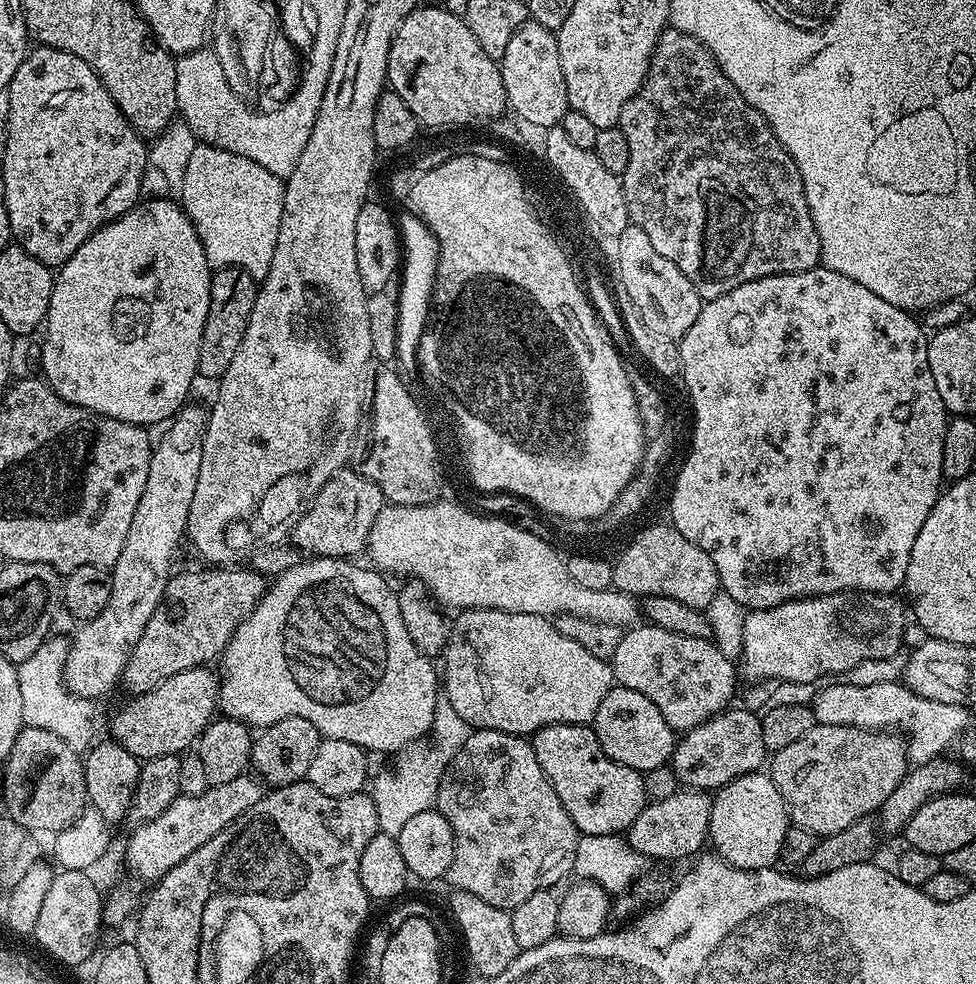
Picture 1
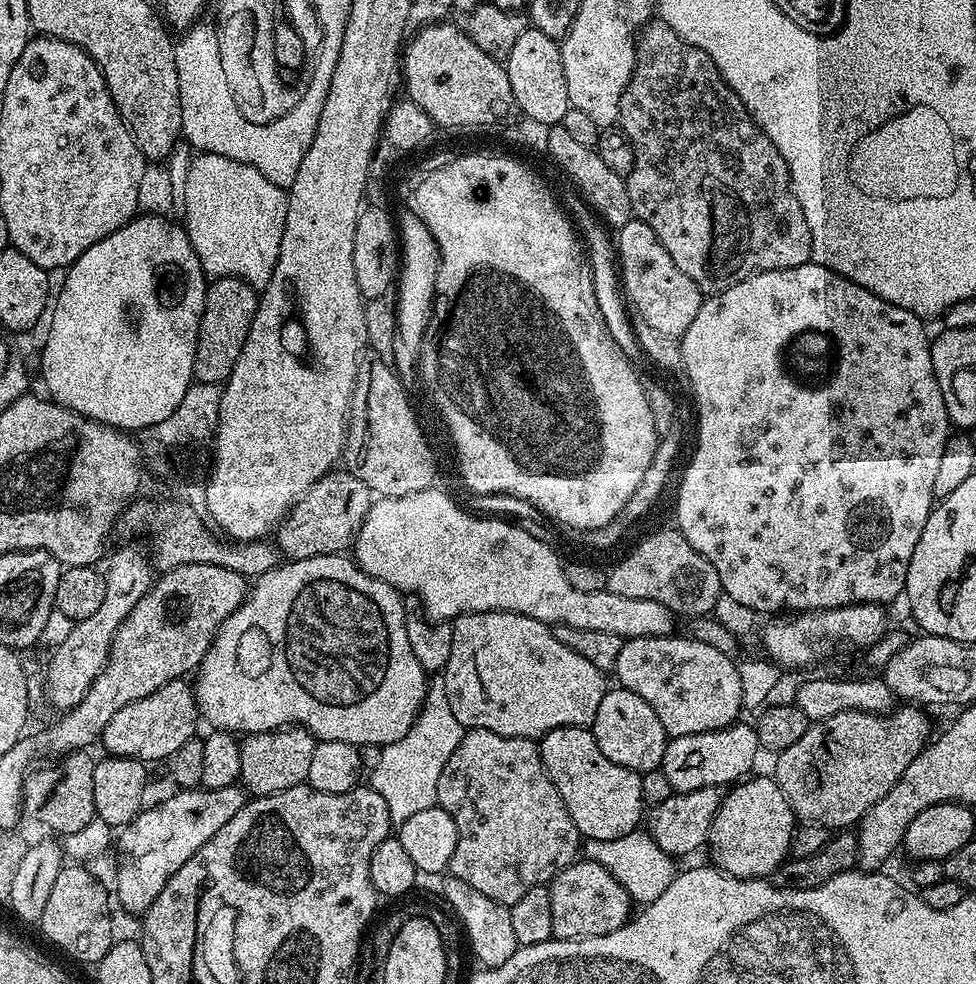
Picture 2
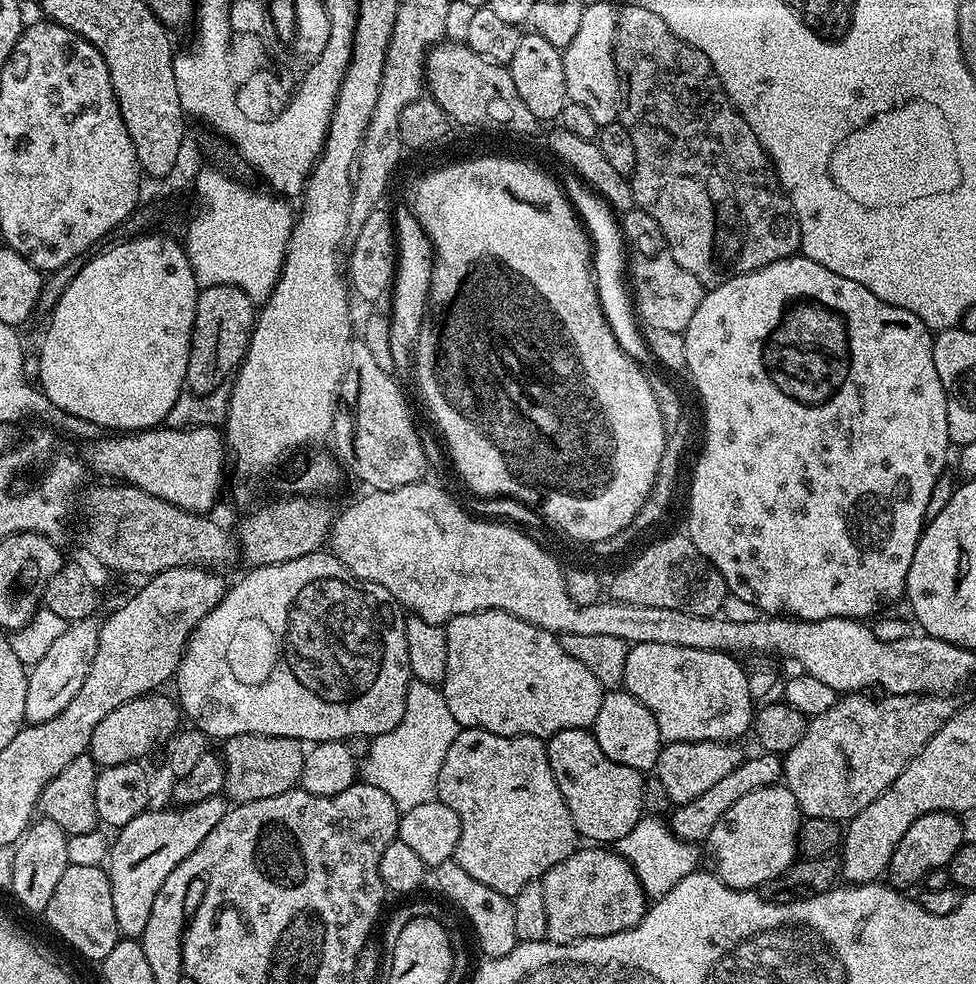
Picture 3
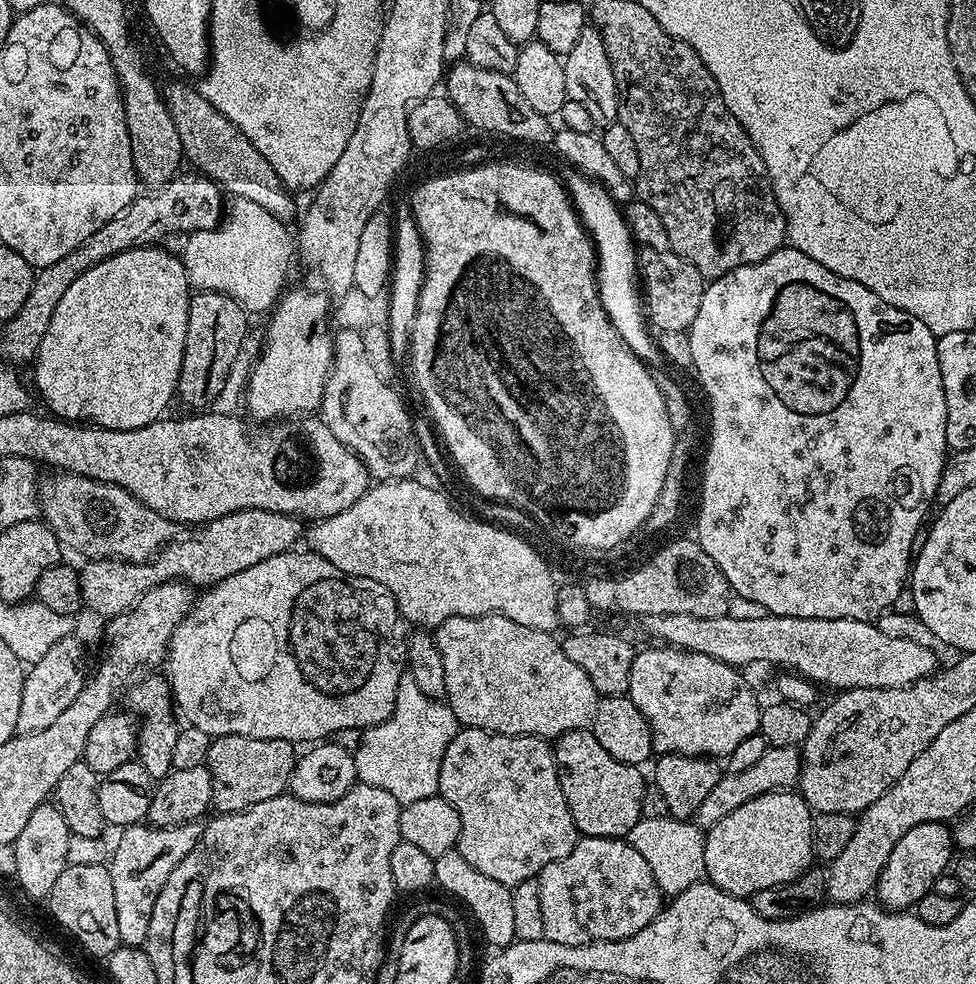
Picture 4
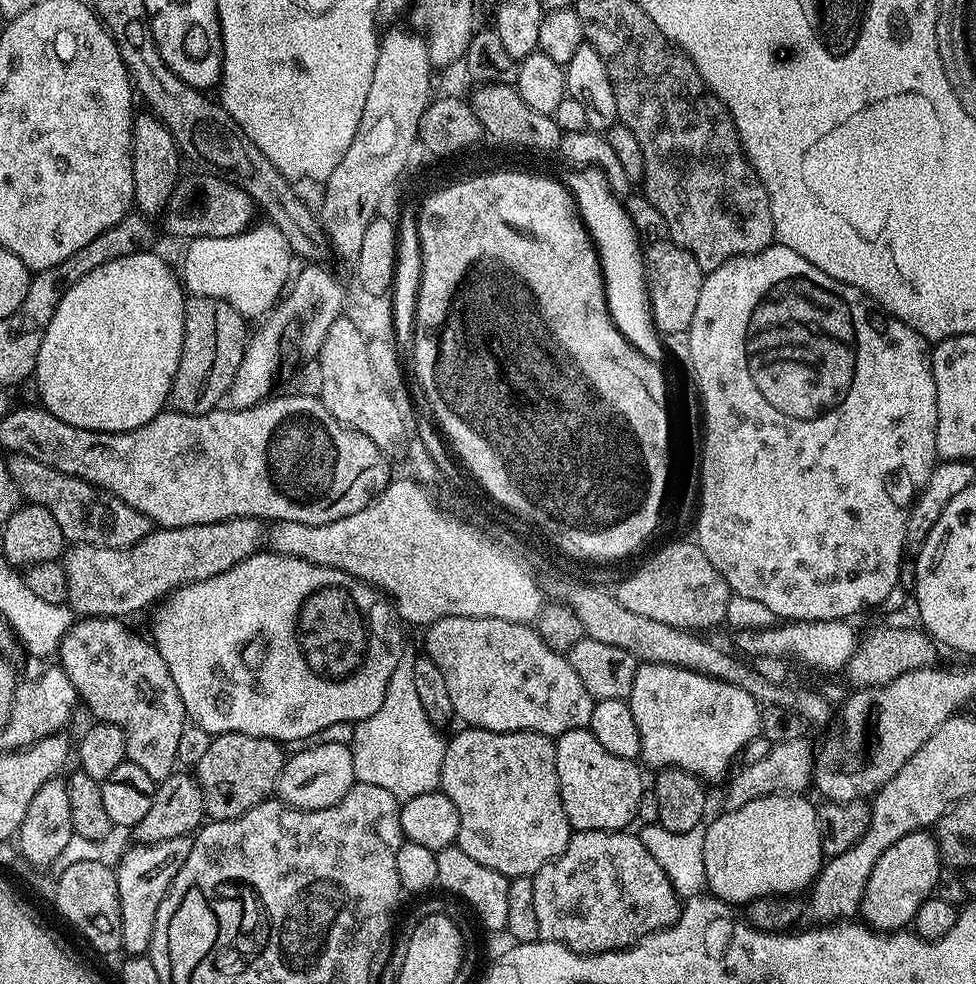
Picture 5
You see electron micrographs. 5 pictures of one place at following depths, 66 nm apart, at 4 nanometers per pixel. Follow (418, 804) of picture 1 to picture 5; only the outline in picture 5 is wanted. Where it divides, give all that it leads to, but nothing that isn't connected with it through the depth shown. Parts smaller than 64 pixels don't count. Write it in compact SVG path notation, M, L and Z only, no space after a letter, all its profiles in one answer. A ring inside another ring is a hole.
M411 662L394 666L378 714L368 720L356 721L355 727L351 749L357 784L382 786L382 790L390 790L390 794L401 802L439 789L446 736L432 723L422 706L422 698L418 698Z

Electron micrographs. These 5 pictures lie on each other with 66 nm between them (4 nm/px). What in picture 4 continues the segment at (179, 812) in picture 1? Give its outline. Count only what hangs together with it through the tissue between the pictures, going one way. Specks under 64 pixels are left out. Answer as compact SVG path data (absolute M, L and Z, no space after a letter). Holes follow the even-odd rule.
M147 822L133 824L121 831L120 841L111 849L107 865L110 882L114 882L114 907L118 910L118 938L126 948L147 945L150 934L150 914L154 914L154 902L166 886L166 878L174 874L174 866L194 850L202 834L204 824L193 822L169 828L153 828Z

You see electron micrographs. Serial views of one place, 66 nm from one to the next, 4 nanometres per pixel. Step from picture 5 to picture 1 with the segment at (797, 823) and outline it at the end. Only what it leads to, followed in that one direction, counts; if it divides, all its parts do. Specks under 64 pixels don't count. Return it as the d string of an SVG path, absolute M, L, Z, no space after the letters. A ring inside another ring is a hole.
M761 770L734 778L711 797L712 808L708 812L708 840L713 844L715 855L727 864L742 870L758 870L773 867L780 859L782 842L790 826L788 807L784 805L778 786L774 786L771 775Z

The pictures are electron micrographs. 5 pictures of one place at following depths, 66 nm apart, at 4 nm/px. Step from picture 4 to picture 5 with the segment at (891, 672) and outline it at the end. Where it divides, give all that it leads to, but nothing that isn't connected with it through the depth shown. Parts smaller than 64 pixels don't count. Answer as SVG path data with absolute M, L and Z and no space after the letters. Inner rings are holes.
M797 620L780 622L770 628L749 628L735 633L736 644L745 657L778 656L785 661L797 660L820 672L843 673L858 649L858 636L851 623L843 620Z

